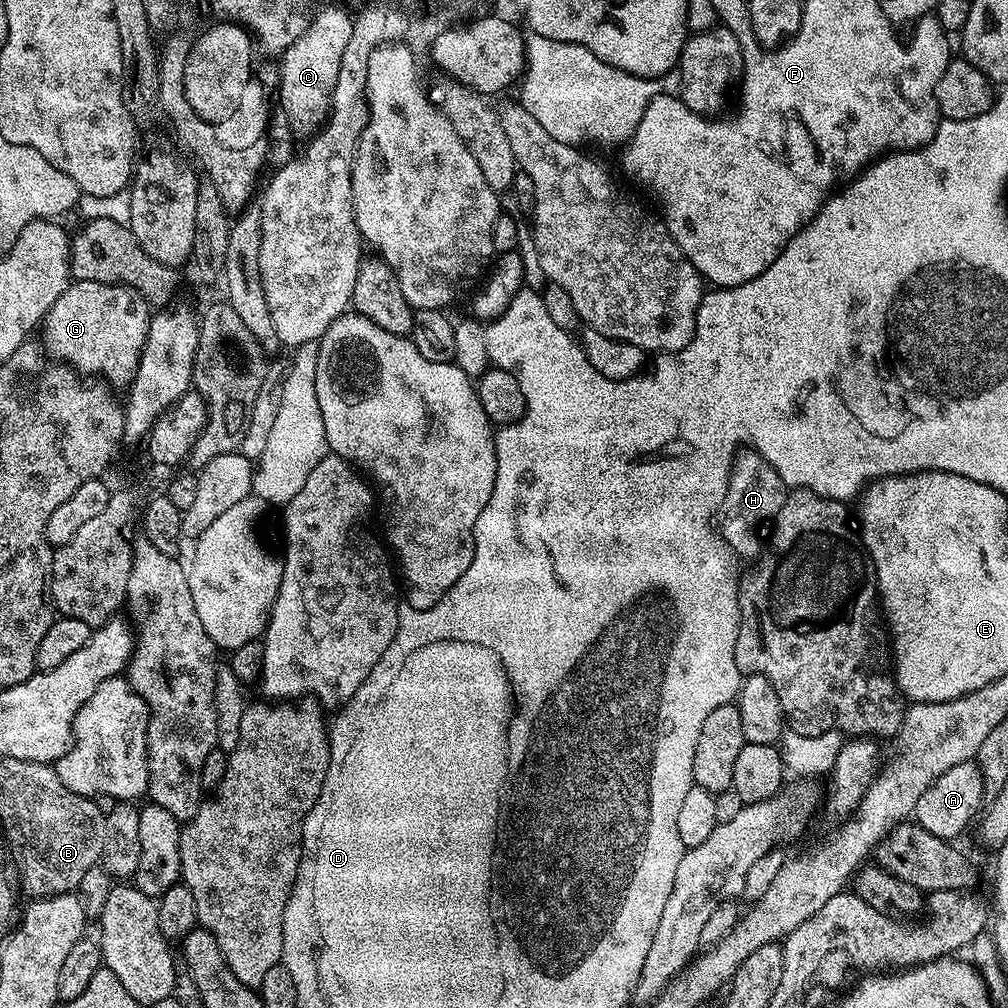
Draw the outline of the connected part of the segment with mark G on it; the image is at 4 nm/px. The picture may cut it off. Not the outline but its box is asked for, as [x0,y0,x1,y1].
[42,280,150,386]

